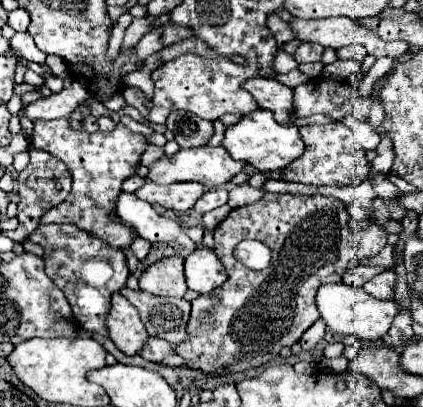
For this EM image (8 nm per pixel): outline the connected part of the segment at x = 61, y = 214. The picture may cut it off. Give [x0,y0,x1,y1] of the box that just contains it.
[33,119,147,249]

